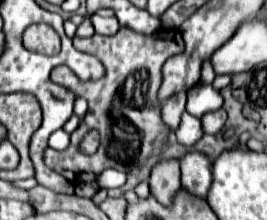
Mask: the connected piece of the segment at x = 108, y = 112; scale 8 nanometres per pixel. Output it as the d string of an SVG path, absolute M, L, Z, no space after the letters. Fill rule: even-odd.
M123 27L113 37L93 35L89 39L73 39L73 45L89 55L95 55L103 61L105 75L97 81L79 81L77 77L61 77L61 71L55 69L51 79L59 85L71 89L77 97L85 97L89 101L89 111L83 117L81 125L71 133L71 145L67 151L47 149L47 167L65 175L71 181L85 183L75 187L77 197L91 199L99 189L91 185L105 169L129 171L137 163L143 165L153 155L153 151L161 151L167 145L171 127L165 125L161 117L163 101L157 99L157 91L161 87L161 67L165 61L179 51L185 49L183 37L179 31L165 31L159 29L153 35L141 35L133 29ZM129 77L129 95L125 91L125 81ZM89 131L99 131L99 149L93 155L85 155L79 145ZM123 157L123 161L121 161ZM123 163L123 165L121 165Z

